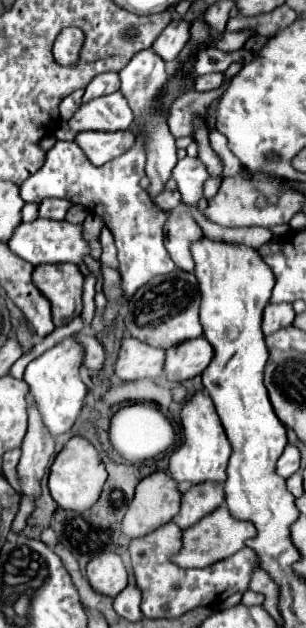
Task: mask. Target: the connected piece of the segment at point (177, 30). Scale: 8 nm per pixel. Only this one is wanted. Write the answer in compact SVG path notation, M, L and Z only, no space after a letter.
M172 20L160 32L160 36L154 40L152 50L166 62L168 70L174 68L174 58L178 56L182 46L186 44L188 32L190 32L190 24L188 22L184 22L184 20Z

